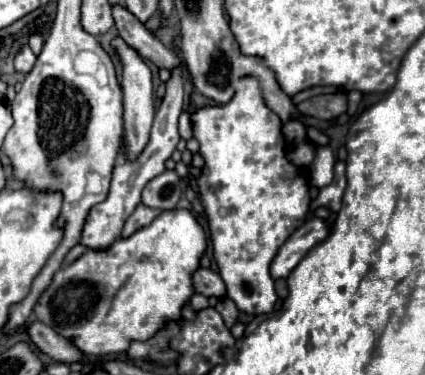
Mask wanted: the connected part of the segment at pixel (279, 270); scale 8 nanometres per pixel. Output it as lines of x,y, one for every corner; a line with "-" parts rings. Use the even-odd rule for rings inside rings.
321,218
307,220
299,230
295,230
289,240
281,246
277,252
273,264
271,264
271,276
273,278
287,278
289,272
305,258
305,254
323,242
329,234
329,224

